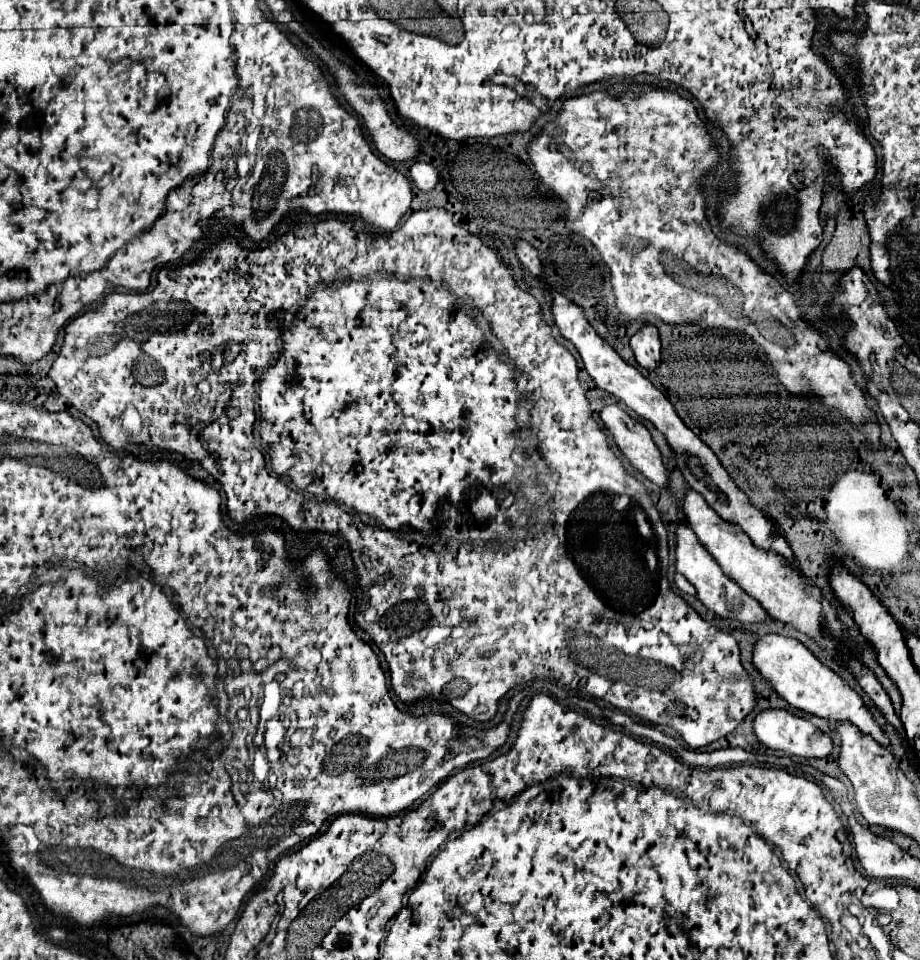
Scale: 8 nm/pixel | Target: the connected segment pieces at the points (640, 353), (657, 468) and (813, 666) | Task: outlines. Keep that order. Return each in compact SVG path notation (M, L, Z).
M656 326L640 328L632 338L630 346L642 368L658 368L660 364L660 336Z
M618 404L602 408L600 418L632 466L636 466L656 486L666 488L670 482L670 470L664 466L660 450L652 442L646 426L630 418Z
M766 634L758 640L754 648L754 666L772 684L772 688L794 708L814 714L818 718L850 722L860 734L872 736L880 746L890 748L890 738L884 734L880 724L872 718L864 700L836 674L832 668L822 664L804 644L794 638L784 638L780 634Z

